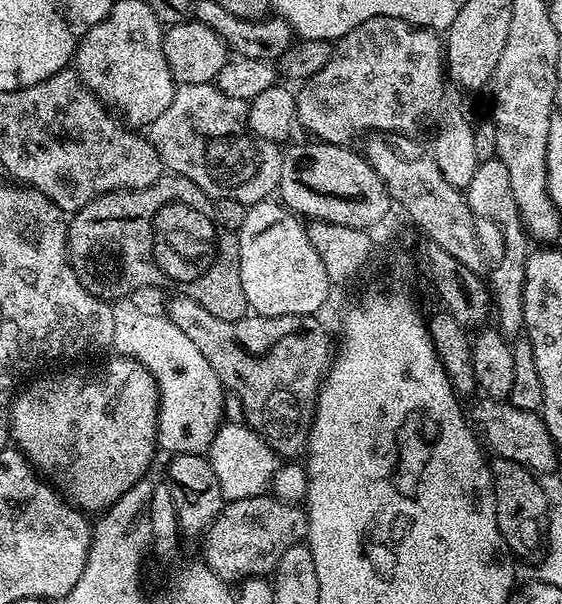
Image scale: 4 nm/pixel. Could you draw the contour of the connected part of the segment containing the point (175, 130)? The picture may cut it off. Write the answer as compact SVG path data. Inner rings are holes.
M214 83L175 86L168 109L164 109L164 113L160 113L148 128L150 144L161 157L163 168L175 175L188 177L188 181L195 183L211 200L231 199L247 205L269 200L278 190L283 148L250 132L246 125L247 106L247 100L228 97Z

